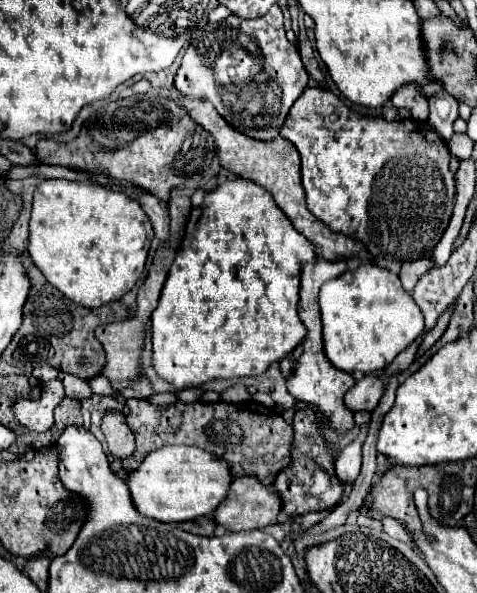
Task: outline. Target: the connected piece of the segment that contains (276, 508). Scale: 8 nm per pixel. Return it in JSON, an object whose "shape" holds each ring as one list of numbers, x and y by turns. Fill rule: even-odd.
{"shape":[[239,477,231,481,229,493,215,509,213,519,217,525,227,527,229,531,249,531,249,529,263,529,275,525,279,513,281,513,281,499,273,489,263,487,255,477]]}

